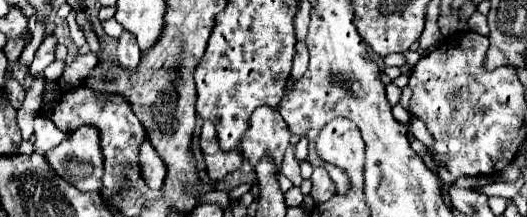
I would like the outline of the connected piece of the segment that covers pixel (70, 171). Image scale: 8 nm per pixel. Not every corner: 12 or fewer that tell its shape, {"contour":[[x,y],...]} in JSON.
{"contour":[[81,125],[45,153],[57,175],[101,193],[101,133]]}

